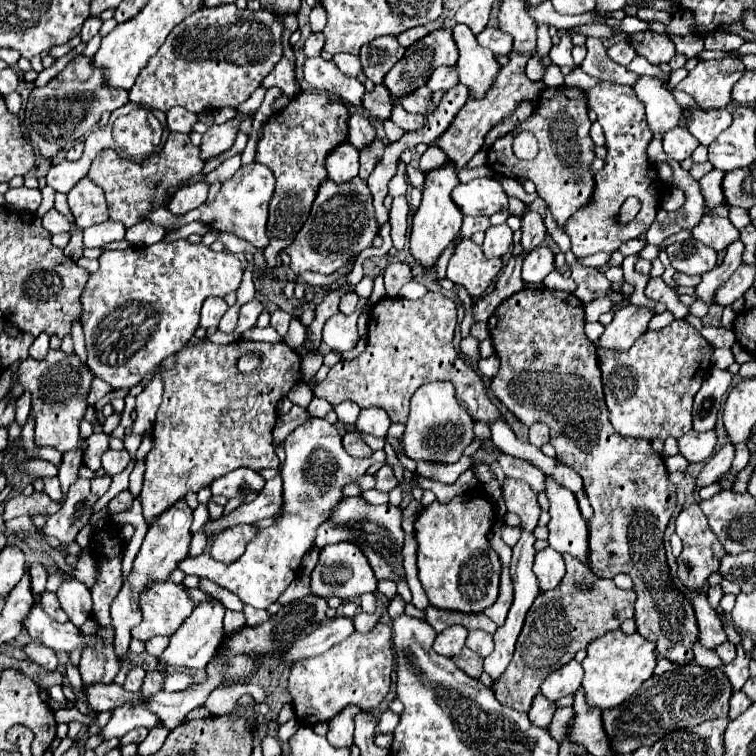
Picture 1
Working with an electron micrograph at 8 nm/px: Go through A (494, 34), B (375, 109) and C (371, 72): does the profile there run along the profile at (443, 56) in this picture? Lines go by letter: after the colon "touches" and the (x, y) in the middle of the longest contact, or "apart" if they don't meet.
A: apart
B: touches (388, 92)
C: touches (393, 66)

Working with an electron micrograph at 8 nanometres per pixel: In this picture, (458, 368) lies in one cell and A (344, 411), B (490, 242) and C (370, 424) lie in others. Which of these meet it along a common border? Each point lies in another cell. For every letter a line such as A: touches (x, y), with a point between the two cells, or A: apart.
A: touches (349, 401)
B: apart
C: touches (379, 407)

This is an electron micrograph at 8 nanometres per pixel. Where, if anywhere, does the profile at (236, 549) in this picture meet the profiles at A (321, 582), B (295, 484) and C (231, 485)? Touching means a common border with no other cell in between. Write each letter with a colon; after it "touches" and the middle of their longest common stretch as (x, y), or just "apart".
A: apart
B: touches (237, 558)
C: apart

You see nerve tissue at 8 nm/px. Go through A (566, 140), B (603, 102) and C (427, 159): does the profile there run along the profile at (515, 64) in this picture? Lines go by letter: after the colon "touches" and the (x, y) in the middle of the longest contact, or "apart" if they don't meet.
A: touches (538, 94)
B: apart
C: touches (443, 151)

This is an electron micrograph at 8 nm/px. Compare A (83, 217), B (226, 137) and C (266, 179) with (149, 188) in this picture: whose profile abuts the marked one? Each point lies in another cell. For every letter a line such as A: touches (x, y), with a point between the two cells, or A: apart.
A: touches (103, 193)
B: touches (198, 156)
C: touches (153, 209)

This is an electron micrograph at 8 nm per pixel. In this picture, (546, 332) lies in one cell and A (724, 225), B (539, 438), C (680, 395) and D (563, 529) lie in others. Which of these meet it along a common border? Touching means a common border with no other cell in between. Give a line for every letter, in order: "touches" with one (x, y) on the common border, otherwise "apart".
A: apart
B: touches (546, 424)
C: touches (607, 406)
D: touches (586, 542)

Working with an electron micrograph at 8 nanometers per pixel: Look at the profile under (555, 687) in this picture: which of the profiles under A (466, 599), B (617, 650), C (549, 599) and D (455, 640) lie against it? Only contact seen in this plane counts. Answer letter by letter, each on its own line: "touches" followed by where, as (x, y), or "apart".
A: apart
B: touches (582, 673)
C: touches (553, 671)
D: apart

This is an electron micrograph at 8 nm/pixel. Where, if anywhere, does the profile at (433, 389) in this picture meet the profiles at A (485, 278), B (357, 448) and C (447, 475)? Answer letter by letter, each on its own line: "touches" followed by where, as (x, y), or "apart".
A: apart
B: apart
C: touches (441, 463)

